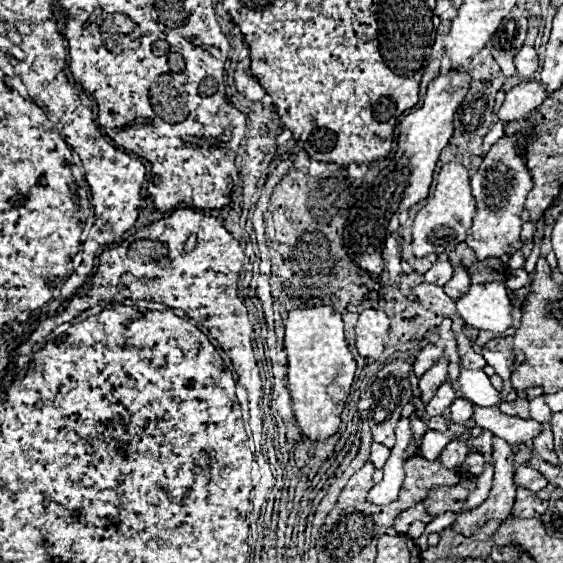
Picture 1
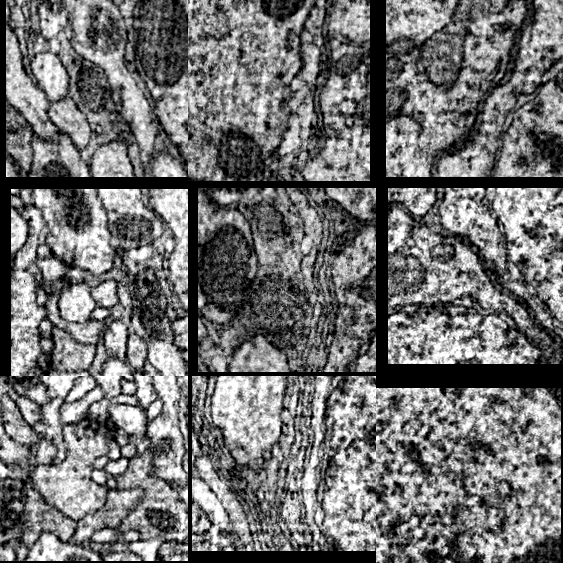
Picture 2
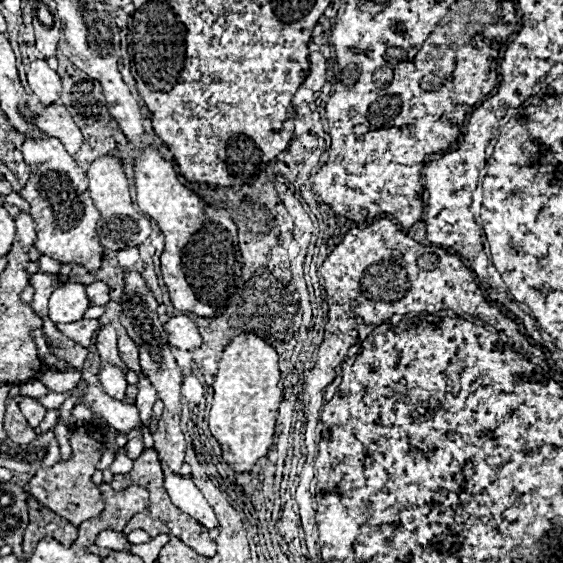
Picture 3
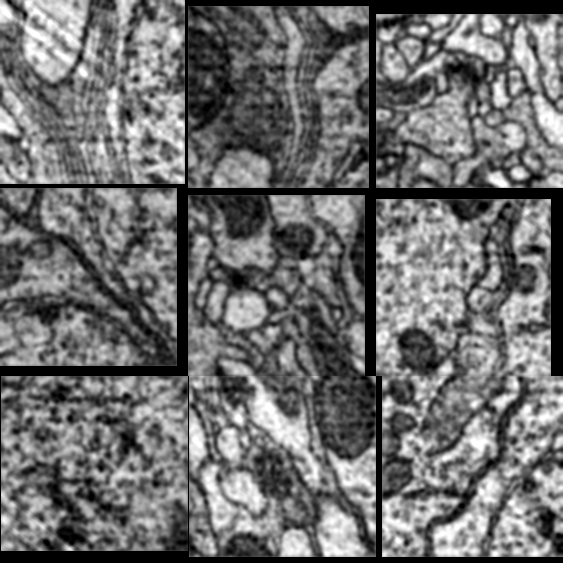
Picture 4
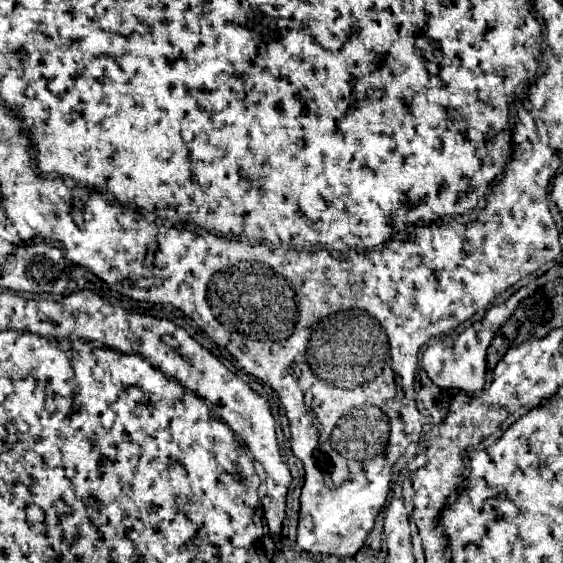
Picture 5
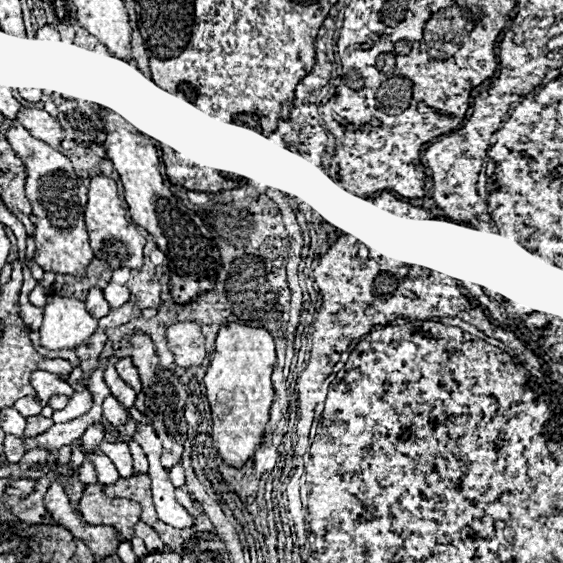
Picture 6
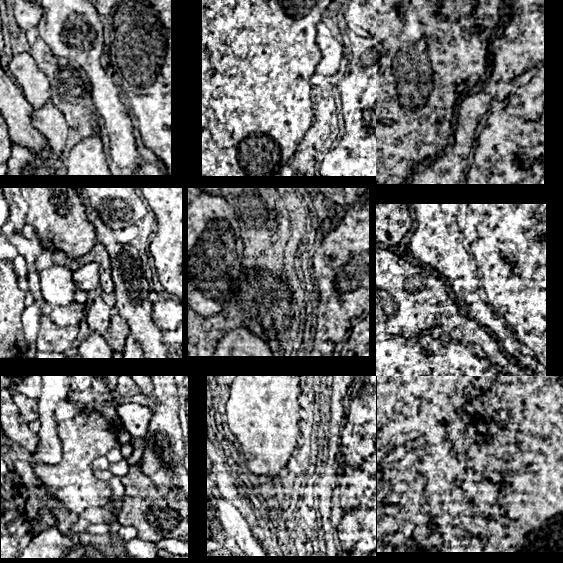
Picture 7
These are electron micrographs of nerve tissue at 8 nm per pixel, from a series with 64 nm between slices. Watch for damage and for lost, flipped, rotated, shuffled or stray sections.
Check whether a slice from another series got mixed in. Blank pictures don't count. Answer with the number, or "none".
5

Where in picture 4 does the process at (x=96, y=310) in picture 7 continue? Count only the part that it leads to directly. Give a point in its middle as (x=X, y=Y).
(x=287, y=359)

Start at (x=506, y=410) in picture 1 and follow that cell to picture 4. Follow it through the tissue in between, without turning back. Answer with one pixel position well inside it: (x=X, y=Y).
(x=413, y=49)

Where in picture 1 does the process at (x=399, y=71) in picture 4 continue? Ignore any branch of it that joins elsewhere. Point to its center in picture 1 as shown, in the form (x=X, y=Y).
(x=543, y=444)

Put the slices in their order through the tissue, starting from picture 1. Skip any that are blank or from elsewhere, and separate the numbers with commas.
1, 6, 4, 3, 2, 7

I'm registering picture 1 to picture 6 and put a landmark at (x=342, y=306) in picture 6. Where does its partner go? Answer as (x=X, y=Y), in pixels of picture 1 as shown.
(x=215, y=292)

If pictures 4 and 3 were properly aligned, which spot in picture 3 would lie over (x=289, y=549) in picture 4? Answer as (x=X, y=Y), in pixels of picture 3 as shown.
(x=100, y=180)

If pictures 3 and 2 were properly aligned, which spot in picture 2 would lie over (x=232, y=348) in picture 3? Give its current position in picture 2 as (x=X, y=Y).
(x=242, y=344)

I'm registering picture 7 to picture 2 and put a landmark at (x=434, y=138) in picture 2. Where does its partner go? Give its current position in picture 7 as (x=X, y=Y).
(x=405, y=146)

